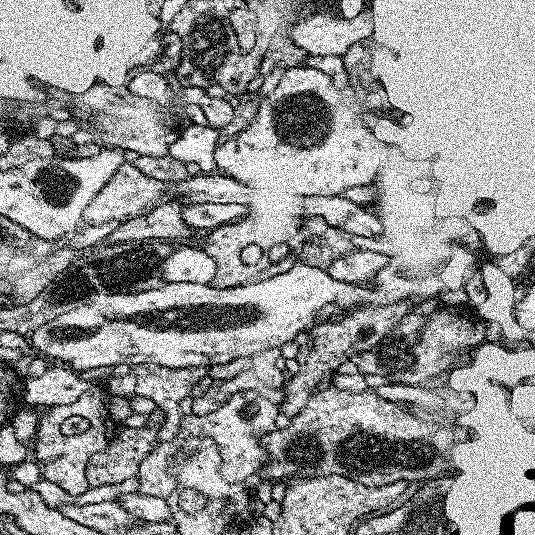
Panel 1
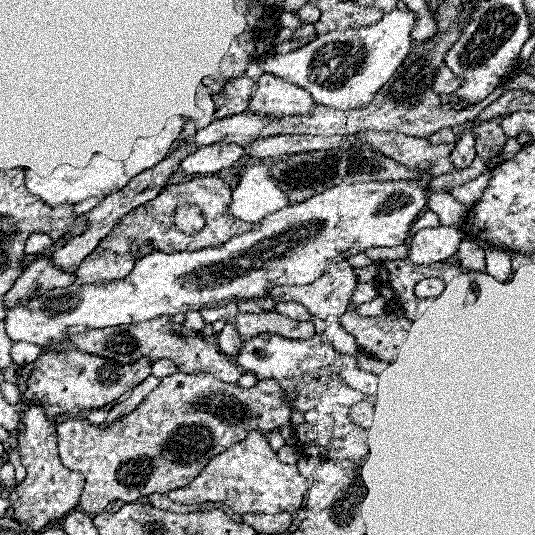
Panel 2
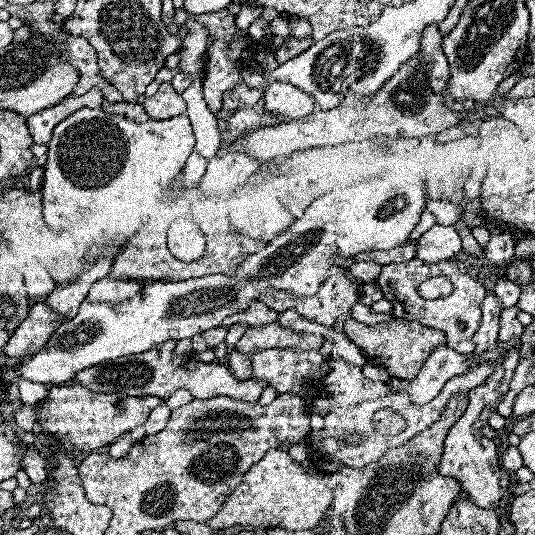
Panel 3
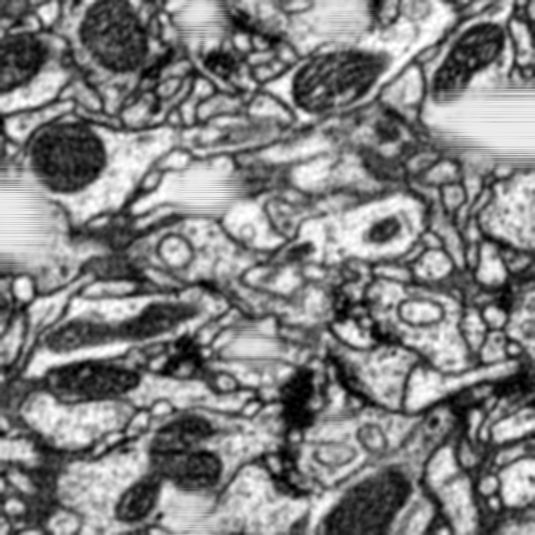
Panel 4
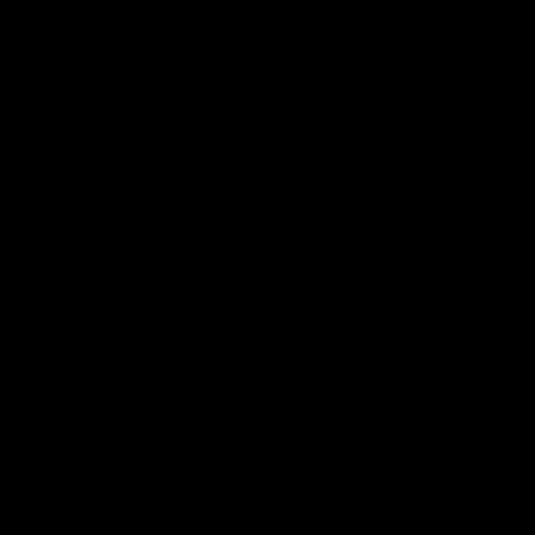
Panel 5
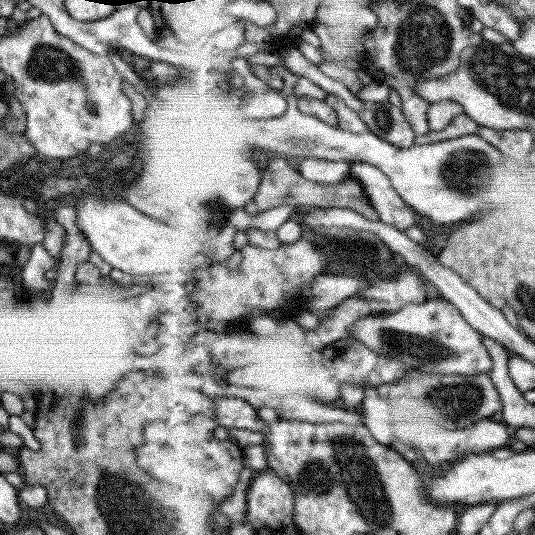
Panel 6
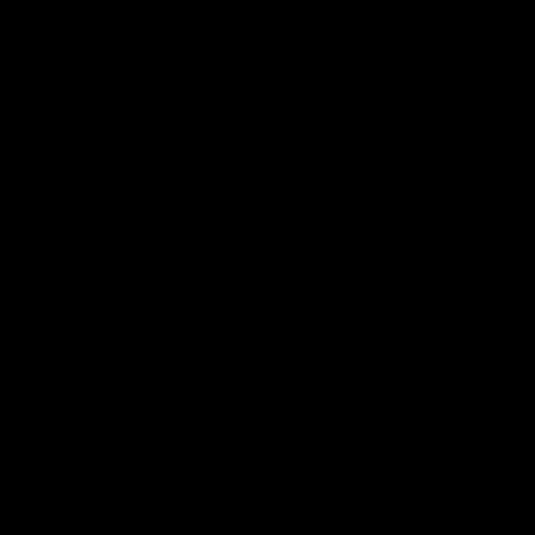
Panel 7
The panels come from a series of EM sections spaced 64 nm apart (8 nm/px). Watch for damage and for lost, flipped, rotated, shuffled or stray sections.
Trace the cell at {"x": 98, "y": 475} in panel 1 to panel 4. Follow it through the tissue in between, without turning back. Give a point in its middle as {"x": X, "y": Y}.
{"x": 379, "y": 375}

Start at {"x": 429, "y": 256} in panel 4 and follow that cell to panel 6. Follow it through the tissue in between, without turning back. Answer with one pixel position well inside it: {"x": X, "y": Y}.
{"x": 88, "y": 273}

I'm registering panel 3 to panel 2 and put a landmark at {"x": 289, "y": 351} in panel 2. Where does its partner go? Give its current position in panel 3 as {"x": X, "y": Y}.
{"x": 301, "y": 364}

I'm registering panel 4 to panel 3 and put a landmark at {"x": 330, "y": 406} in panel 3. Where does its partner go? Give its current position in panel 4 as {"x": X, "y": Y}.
{"x": 309, "y": 422}

